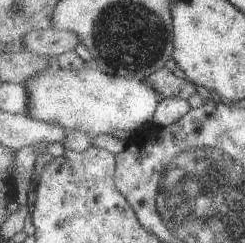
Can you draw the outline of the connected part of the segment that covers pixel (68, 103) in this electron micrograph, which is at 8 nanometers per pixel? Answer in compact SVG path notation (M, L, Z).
M53 64L42 73L30 77L24 85L30 95L30 109L26 117L91 135L126 131L132 137L152 121L163 100L162 93L148 85L146 80L108 75L95 66L70 70Z

